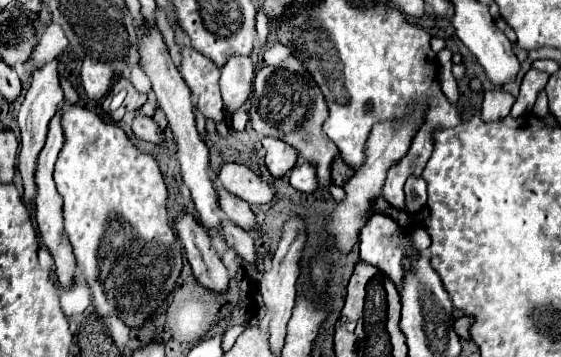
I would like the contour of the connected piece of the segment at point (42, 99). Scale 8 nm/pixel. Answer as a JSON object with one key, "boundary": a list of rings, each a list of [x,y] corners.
{"boundary":[[[50,61],[44,67],[36,69],[32,75],[32,85],[24,97],[24,103],[20,107],[18,113],[18,125],[20,125],[20,155],[18,155],[18,171],[24,179],[24,201],[28,207],[32,207],[32,199],[36,195],[36,185],[34,185],[34,165],[36,159],[46,143],[46,135],[48,135],[48,125],[50,119],[56,115],[58,105],[62,103],[64,95],[62,89],[58,85],[58,61]]]}

